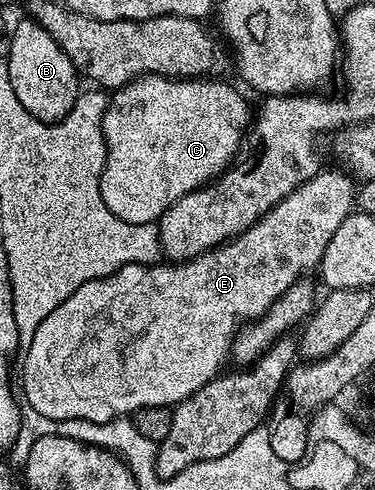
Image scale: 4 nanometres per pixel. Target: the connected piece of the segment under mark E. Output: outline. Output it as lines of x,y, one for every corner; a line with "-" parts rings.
335,168
336,170
326,169
316,173
313,179
301,182
288,197
281,199
281,203
274,205
255,225
250,225
248,229
244,229
236,237
218,245
216,249
205,251
187,261
156,263
154,265
126,265
107,277
93,279
89,283
77,287
77,291
73,291
73,295
69,295
69,299
65,299
65,303
61,303
53,311
53,315
45,318
37,327
30,343
25,347
24,353
27,354
23,357
23,393
21,389
21,397
25,405
25,400
27,400
28,407
37,416
44,417
48,423
91,421
95,425
110,425
136,413
141,407
161,407
162,405
174,407
189,395
193,395
193,391
205,387
205,383
209,383
213,378
220,376
221,370
224,368
222,365
228,364
231,356
231,342
234,341
237,330
246,325
247,322
256,321
257,318
263,317
265,311
269,311
269,307
273,307
275,300
281,295
285,295
285,291
289,291
289,287
293,287
295,281
307,275
307,272
314,265
316,268
322,262
325,247
329,247
329,239
333,239
337,227
341,227
341,223
345,223
345,219
353,211
353,206
357,201
356,182
346,172
340,171
338,168

